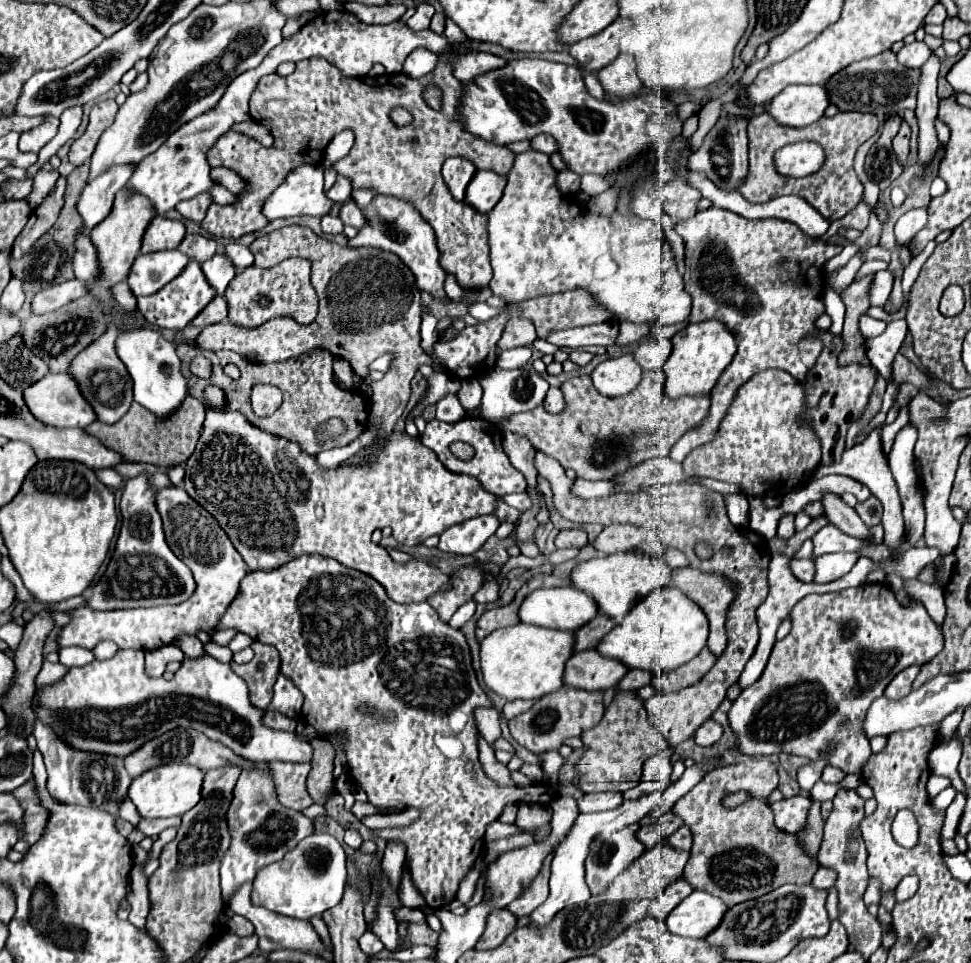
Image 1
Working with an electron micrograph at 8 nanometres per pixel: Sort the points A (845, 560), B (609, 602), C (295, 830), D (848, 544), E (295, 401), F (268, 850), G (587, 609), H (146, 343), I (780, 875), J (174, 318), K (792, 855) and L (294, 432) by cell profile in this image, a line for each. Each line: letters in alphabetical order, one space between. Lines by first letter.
A
B
C F
D
E L
G
H
I K
J

